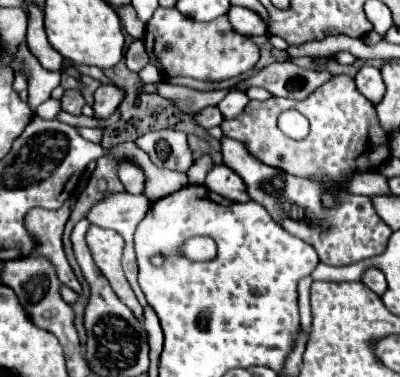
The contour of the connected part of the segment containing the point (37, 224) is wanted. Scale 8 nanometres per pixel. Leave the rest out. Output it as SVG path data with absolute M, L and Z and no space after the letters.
M63 206L59 210L43 210L43 208L33 208L25 222L27 222L27 230L37 236L37 240L41 242L39 248L31 254L31 256L45 256L49 260L53 260L53 266L57 268L57 276L59 280L73 288L77 294L83 292L83 286L79 284L77 276L73 274L73 268L69 266L65 252L63 252L63 228L65 222L69 218L71 210L69 206Z

